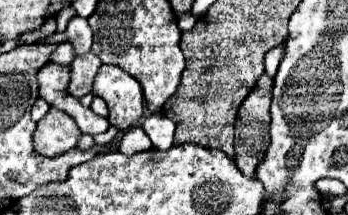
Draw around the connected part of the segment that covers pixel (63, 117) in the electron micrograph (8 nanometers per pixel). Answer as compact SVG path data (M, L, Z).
M50 108L48 114L38 122L34 132L34 150L42 156L56 158L70 148L74 148L80 140L82 132L78 130L76 122L68 118L66 112L58 108Z

